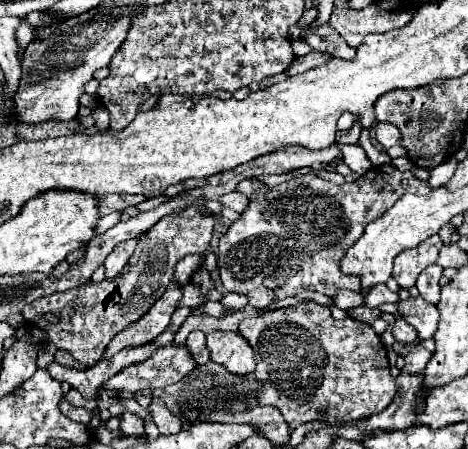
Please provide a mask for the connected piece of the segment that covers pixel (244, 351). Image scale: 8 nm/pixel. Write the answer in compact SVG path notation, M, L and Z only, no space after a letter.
M213 332L207 334L207 348L211 360L225 366L227 372L237 376L249 376L255 368L253 350L247 346L245 338L235 332Z

